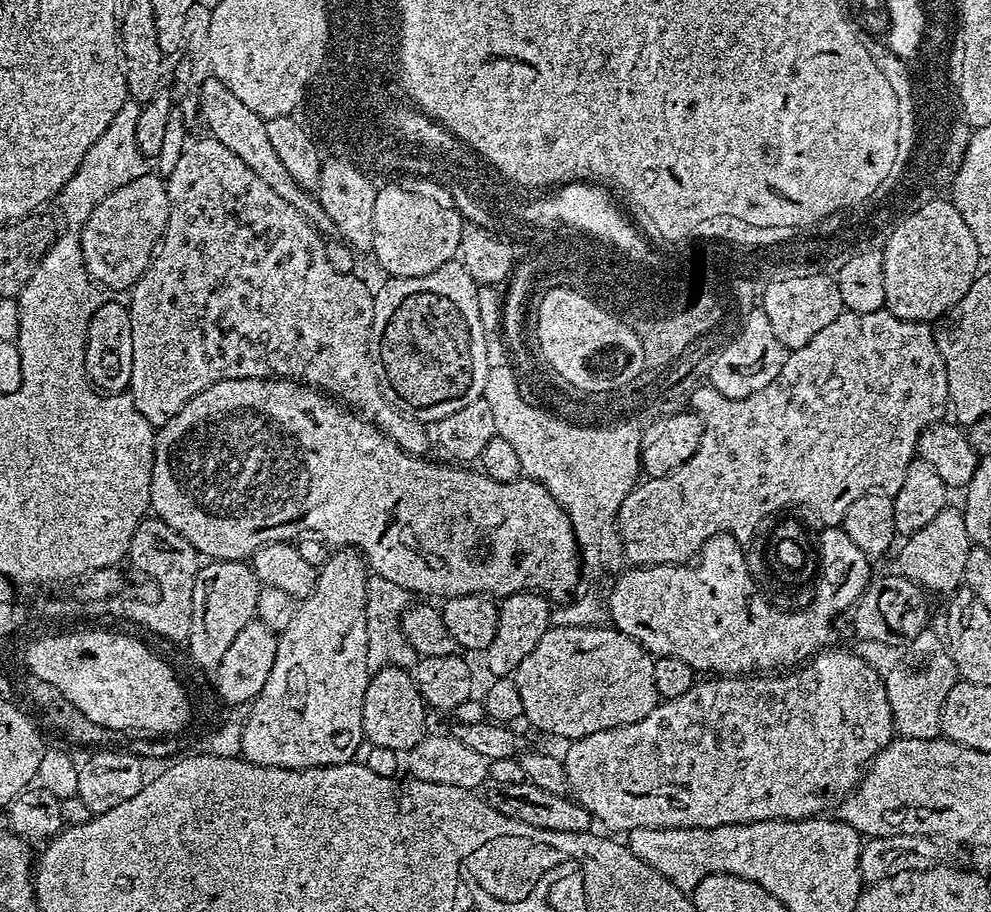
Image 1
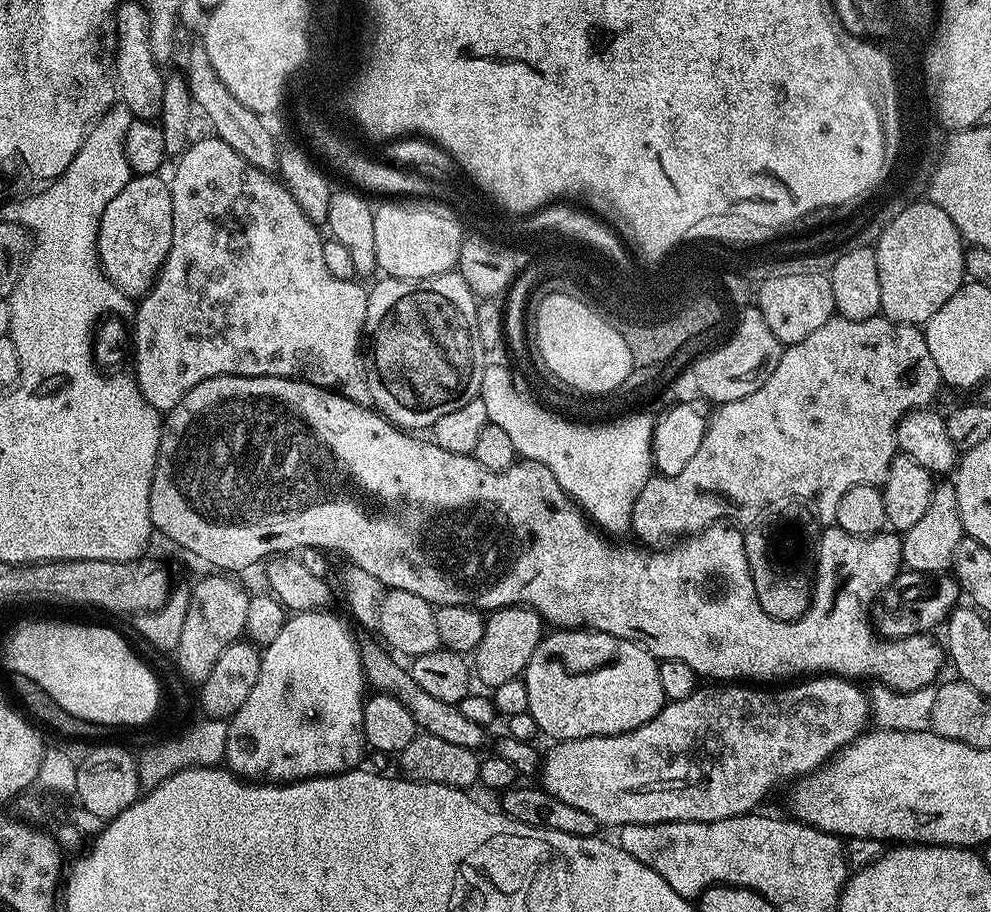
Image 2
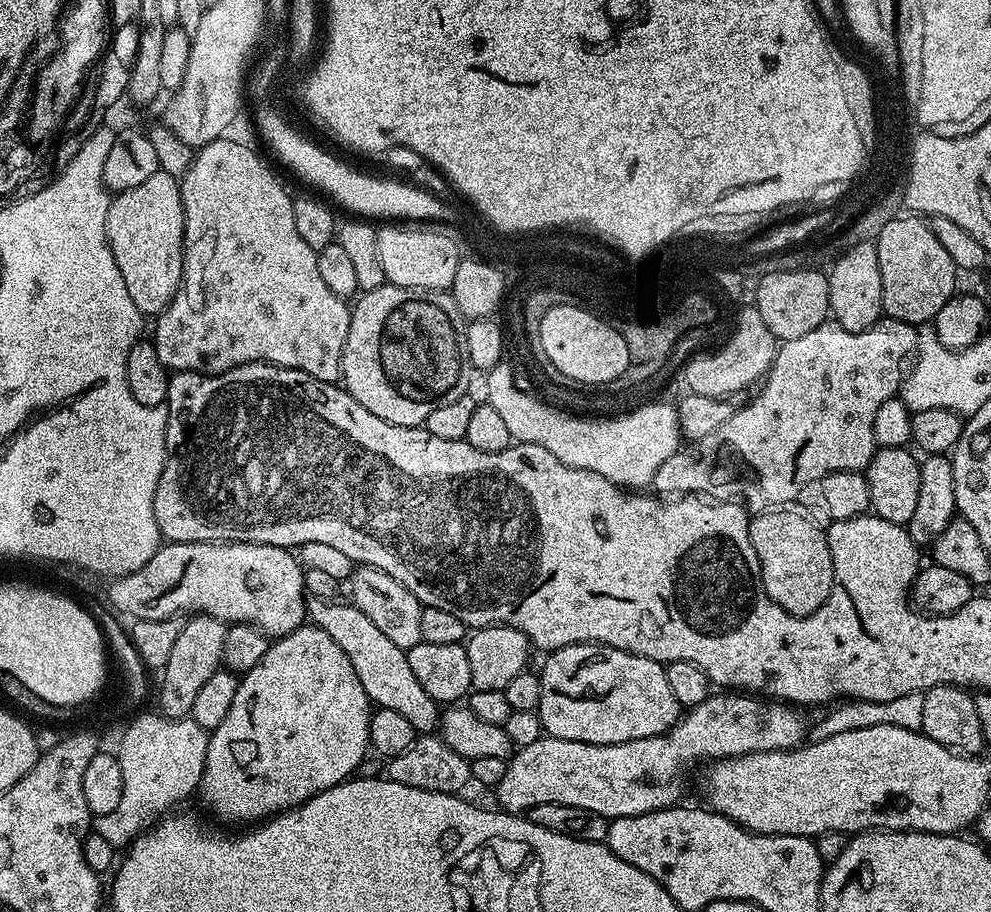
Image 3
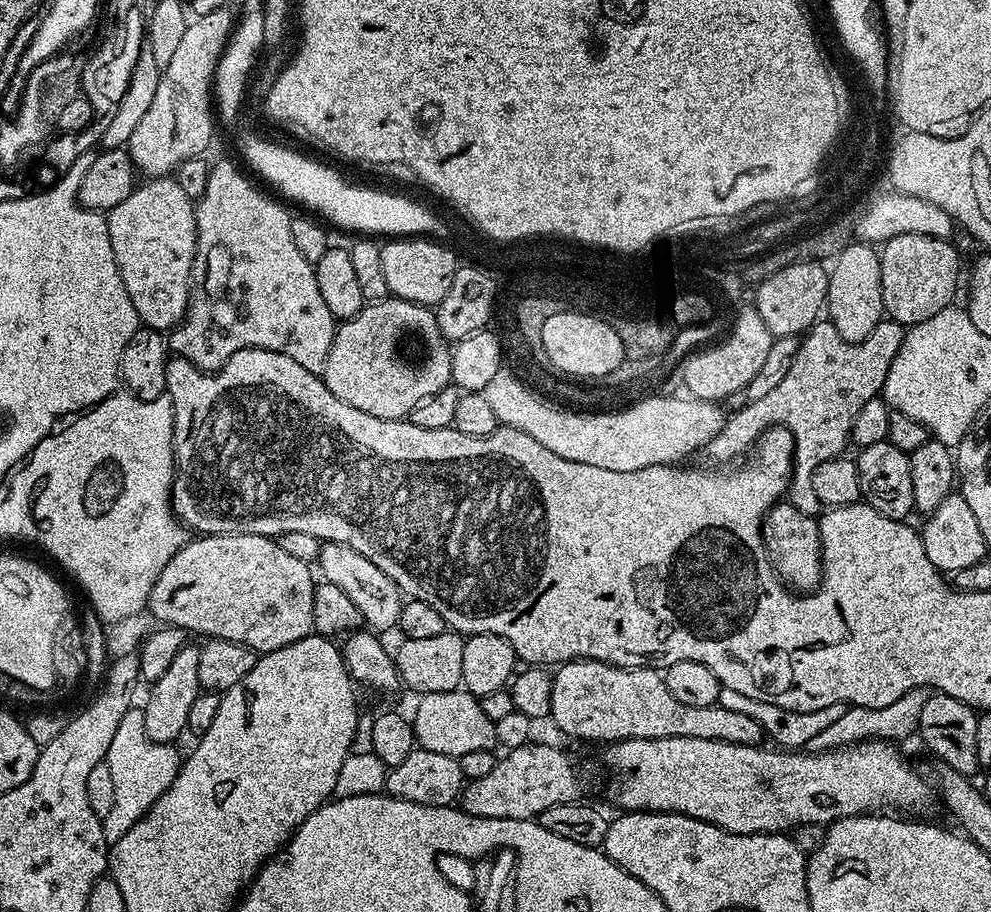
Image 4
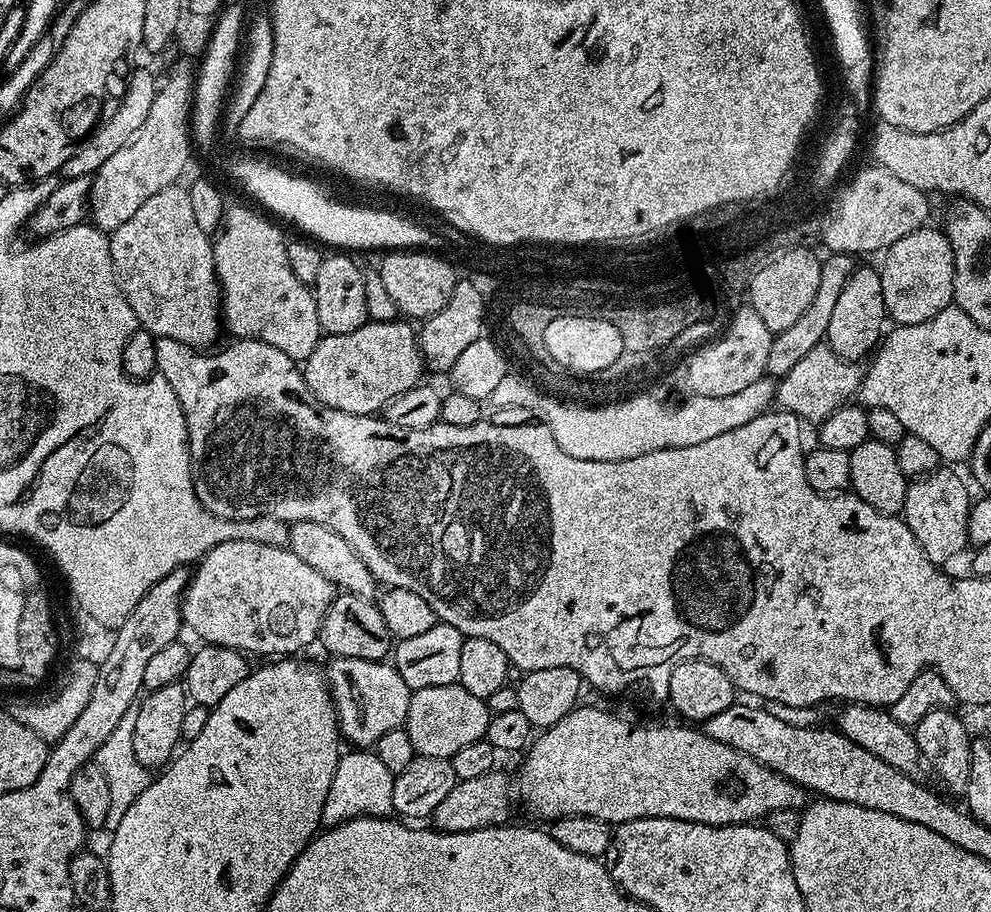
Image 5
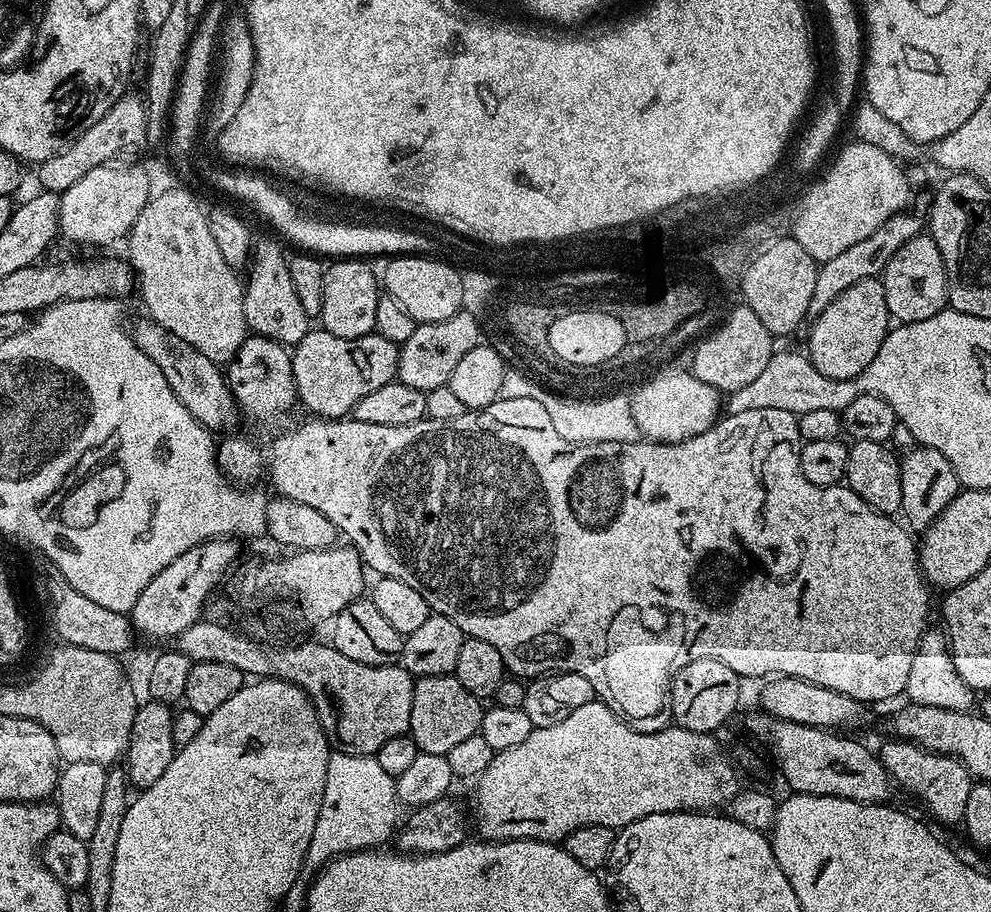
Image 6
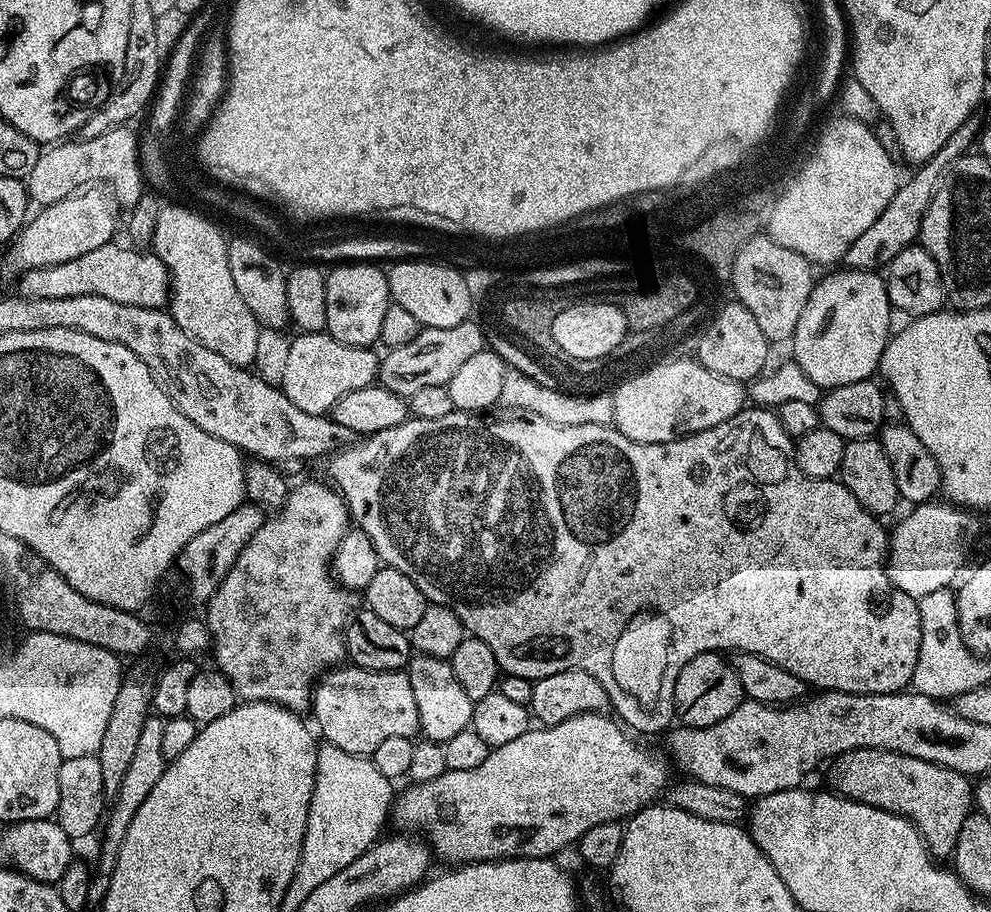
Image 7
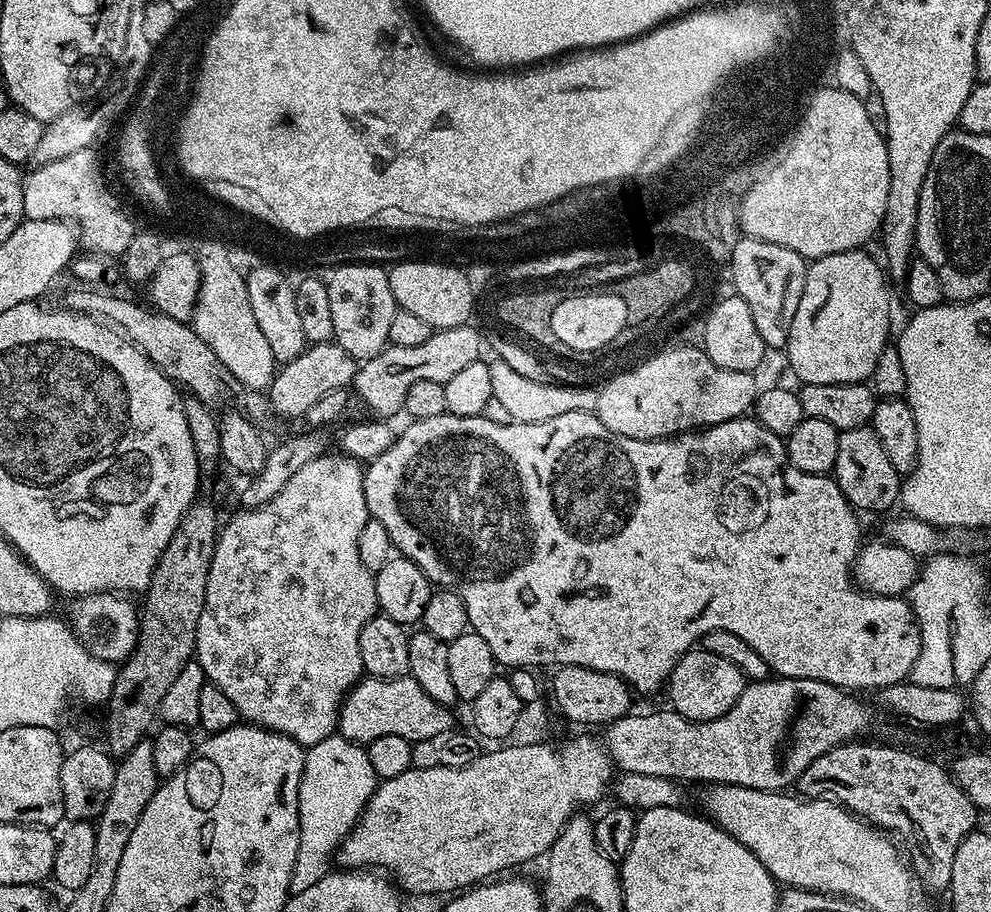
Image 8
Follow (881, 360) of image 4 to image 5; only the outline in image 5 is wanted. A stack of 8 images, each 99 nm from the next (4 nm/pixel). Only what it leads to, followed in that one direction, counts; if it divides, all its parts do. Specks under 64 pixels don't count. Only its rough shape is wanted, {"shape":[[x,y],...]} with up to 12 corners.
{"shape":[[827,343],[779,377],[775,403],[819,425],[865,369]]}

